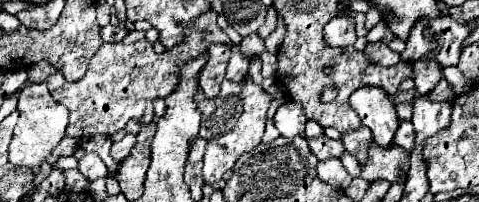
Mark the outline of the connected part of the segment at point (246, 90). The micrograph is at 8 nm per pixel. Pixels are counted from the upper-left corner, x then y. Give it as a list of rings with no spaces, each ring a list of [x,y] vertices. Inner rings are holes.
[[[247,79],[245,87],[243,87],[243,91],[241,91],[241,99],[243,99],[243,113],[241,113],[237,125],[235,125],[227,135],[223,135],[223,137],[219,137],[219,139],[211,139],[211,141],[207,143],[205,161],[203,161],[203,181],[205,181],[205,185],[215,185],[215,183],[219,183],[221,177],[223,177],[223,173],[229,171],[229,169],[235,165],[235,161],[241,157],[241,153],[245,153],[245,151],[257,147],[259,141],[261,141],[261,135],[263,135],[263,131],[265,131],[265,121],[267,121],[265,115],[267,115],[269,103],[271,103],[271,95],[267,95],[267,93],[261,89],[261,85],[257,85],[257,83],[253,83],[251,79]]]

